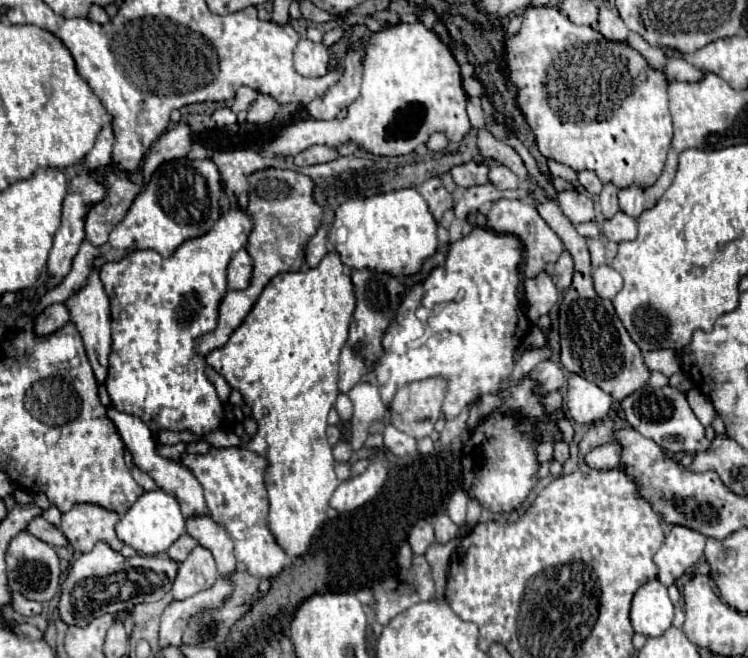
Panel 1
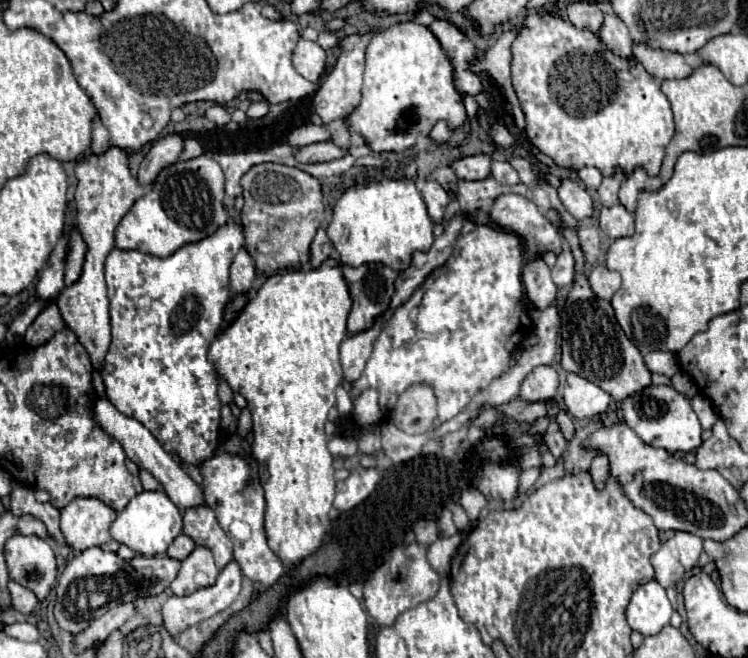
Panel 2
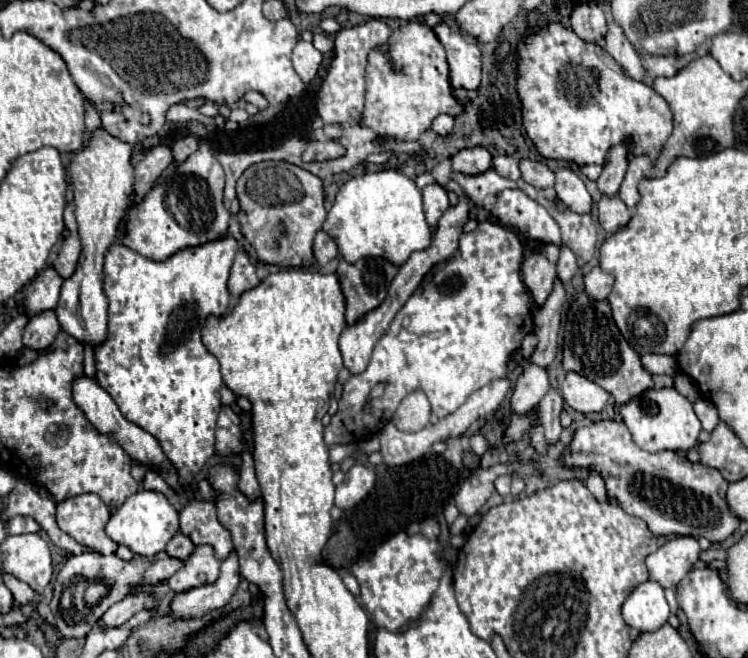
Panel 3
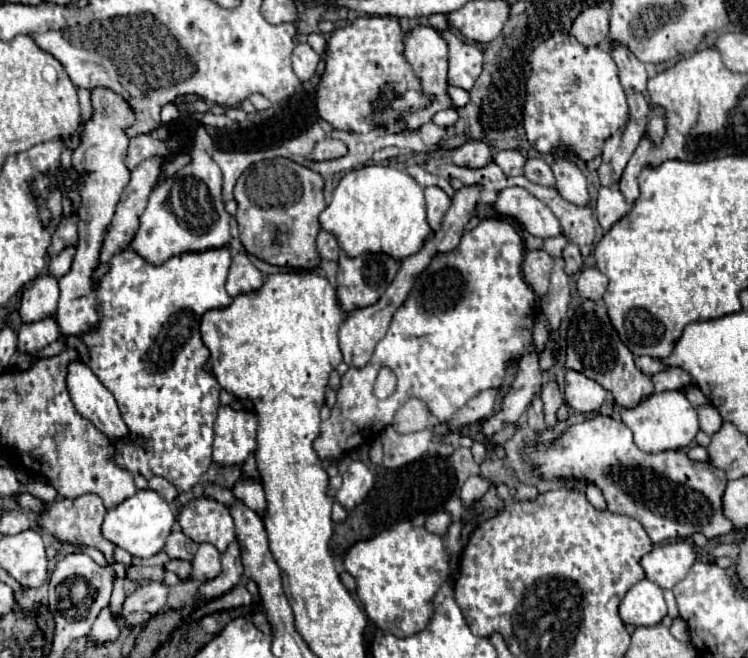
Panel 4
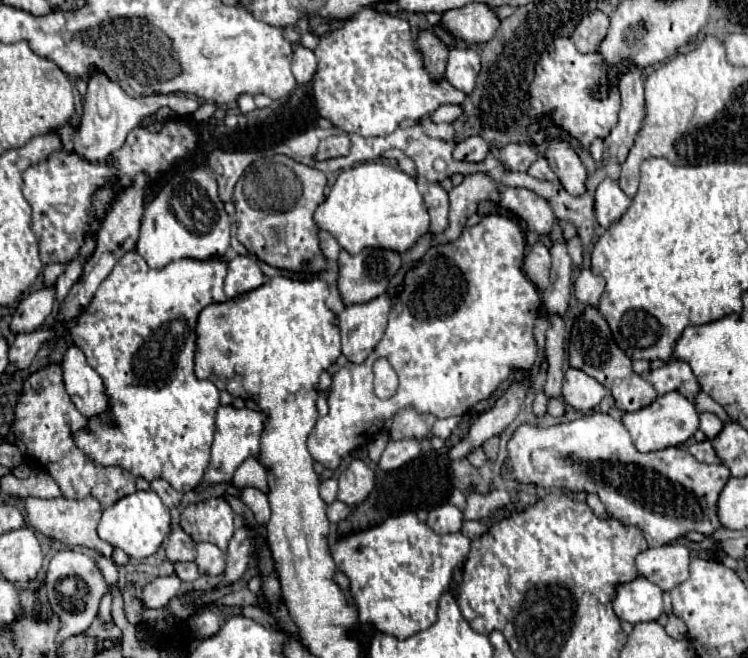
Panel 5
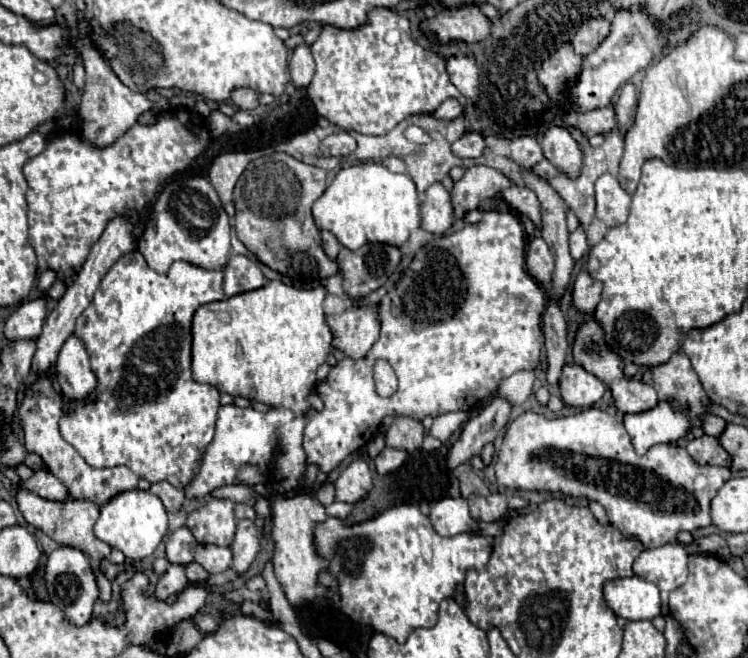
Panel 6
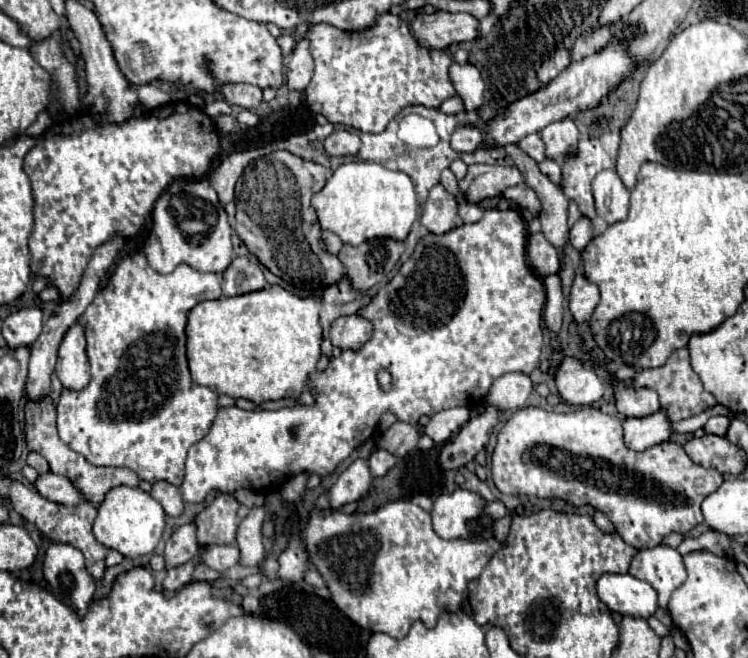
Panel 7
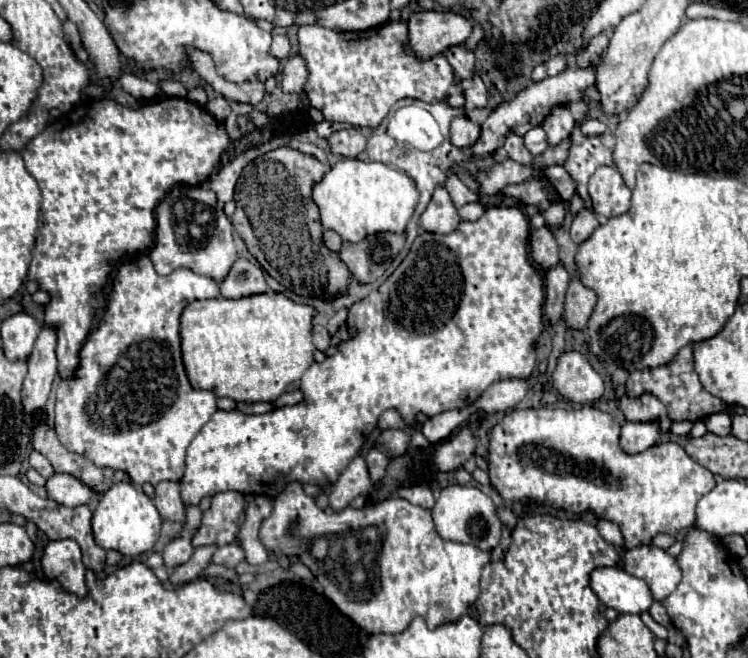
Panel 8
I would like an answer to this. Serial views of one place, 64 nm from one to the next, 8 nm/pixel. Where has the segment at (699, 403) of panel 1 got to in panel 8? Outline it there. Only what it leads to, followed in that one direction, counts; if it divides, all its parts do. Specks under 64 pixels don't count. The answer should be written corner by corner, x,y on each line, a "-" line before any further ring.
718,412
718,414
710,414
706,420
704,420
708,432
716,434
716,436
728,436
730,434
730,416
724,414
724,412

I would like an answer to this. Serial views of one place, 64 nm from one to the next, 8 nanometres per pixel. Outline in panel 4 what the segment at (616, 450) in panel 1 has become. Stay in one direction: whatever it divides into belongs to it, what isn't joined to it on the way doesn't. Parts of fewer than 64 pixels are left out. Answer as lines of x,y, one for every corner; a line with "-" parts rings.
588,484
586,496
588,496
588,500
590,500
598,510
604,510
604,508
606,508
606,500
604,500
600,488
596,488
596,484

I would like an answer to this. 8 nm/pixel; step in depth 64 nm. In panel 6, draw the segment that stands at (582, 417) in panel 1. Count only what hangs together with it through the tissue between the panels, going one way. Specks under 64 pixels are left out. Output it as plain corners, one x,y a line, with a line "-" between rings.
566,364
560,378
560,394
568,406
574,408
592,408
602,396
606,386
586,372
582,366

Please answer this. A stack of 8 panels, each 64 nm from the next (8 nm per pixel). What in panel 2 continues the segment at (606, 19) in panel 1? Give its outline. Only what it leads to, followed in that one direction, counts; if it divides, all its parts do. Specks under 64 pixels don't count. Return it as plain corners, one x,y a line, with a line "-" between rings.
606,14
604,24
600,26
602,42
618,56
632,58
632,38
626,24
616,14

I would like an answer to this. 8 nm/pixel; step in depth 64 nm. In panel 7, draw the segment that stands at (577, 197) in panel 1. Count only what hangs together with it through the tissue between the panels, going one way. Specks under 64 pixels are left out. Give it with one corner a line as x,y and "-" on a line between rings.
566,118
554,124
548,124
540,132
544,146
546,146
546,156
552,160
560,158
572,158
578,148
578,128
574,120

